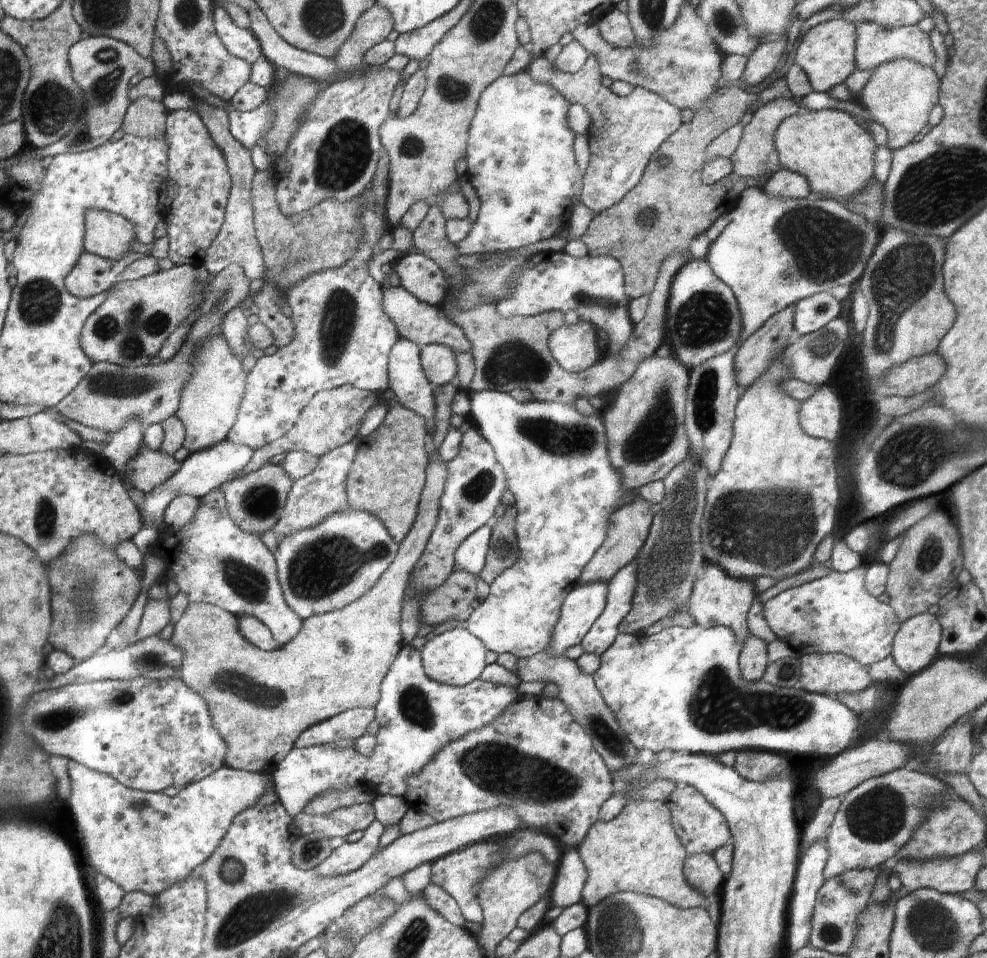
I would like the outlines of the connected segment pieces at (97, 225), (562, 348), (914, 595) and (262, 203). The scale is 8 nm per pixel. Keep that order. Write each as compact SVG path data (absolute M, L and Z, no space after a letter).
M93 209L87 215L87 252L122 261L132 253L132 244L143 240L137 224L117 213Z
M579 319L573 324L563 324L550 337L550 352L560 366L568 373L582 373L598 362L598 346L596 346L596 330L590 322Z
M941 507L906 530L898 554L888 565L890 572L885 587L891 608L903 621L926 613L932 605L938 604L945 595L956 589L958 568L964 566L962 552L960 534Z
M257 171L251 185L256 237L261 247L266 279L272 279L285 296L285 290L310 274L325 269L342 267L355 254L363 239L363 203L361 196L351 202L325 201L313 206L309 212L292 216L280 213L276 203L276 188L270 171Z

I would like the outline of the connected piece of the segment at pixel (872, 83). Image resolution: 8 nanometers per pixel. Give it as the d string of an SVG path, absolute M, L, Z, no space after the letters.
M895 59L876 68L860 92L860 102L875 122L882 124L889 137L888 148L907 147L908 142L926 126L928 112L939 102L938 74L927 65L913 59Z

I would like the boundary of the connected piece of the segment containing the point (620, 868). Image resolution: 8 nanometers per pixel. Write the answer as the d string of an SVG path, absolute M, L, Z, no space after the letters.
M630 801L613 820L600 819L576 850L587 866L588 879L581 896L586 908L594 908L618 892L644 893L683 909L700 906L707 909L711 901L720 897L706 898L686 881L683 867L688 855L672 827L670 806L664 801Z

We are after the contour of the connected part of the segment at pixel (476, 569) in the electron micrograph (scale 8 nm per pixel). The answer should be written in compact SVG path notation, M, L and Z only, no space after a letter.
M490 524L482 526L479 531L472 532L456 550L456 564L461 570L474 576L486 567L487 555L490 551Z

